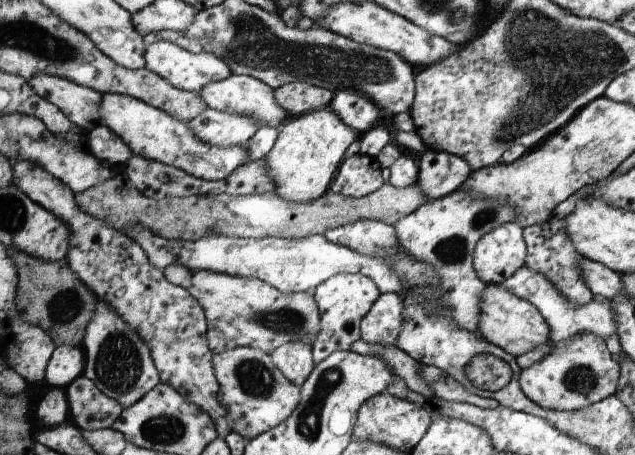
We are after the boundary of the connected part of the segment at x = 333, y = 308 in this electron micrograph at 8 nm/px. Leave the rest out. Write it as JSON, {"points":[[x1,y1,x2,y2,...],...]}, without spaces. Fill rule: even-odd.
{"points":[[337,273,329,276,324,282,318,284,314,292,313,299,320,313,320,330,312,341,313,364,315,365,321,363,331,352,348,351,350,344,361,338,360,322,368,314,370,307,380,298,381,292,375,281,360,273]]}

